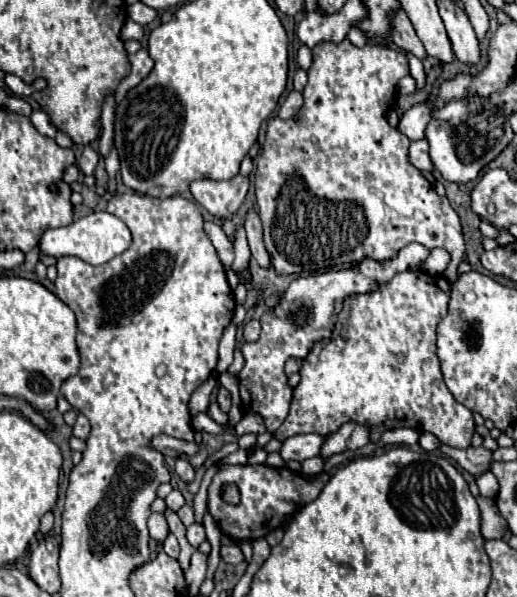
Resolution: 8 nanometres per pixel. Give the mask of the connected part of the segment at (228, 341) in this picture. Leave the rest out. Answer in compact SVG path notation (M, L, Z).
M231 322L227 329L223 333L223 337L220 339L218 347L218 363L216 365L215 372L221 374L228 370L229 366L233 362L233 355L236 344L236 332L237 326Z

